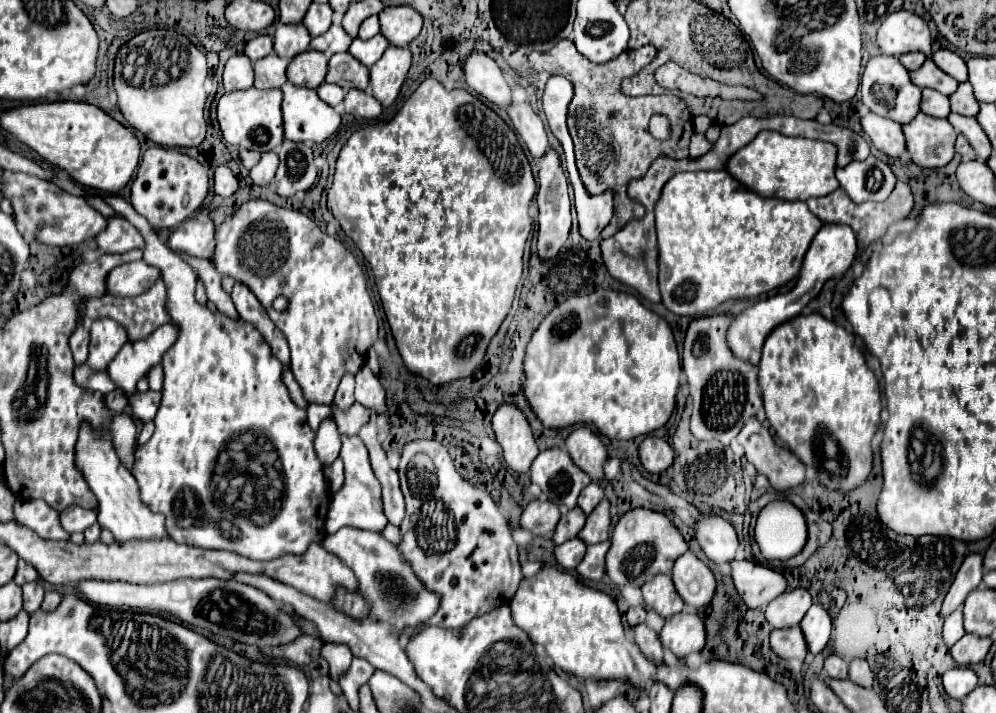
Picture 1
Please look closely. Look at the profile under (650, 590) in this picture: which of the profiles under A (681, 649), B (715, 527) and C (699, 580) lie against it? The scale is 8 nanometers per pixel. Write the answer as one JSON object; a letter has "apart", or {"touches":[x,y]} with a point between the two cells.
{"A":{"touches":[674,613]},"B":"apart","C":{"touches":[675,588]}}

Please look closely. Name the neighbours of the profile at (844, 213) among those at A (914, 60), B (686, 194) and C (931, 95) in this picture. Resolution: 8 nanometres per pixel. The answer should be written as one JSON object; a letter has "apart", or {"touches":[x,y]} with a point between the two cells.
{"A":"apart","B":{"touches":[813,212]},"C":"apart"}

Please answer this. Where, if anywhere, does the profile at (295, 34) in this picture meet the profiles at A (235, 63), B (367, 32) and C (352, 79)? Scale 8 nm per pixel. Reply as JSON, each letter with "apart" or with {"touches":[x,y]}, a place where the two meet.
{"A":"apart","B":"apart","C":"apart"}

